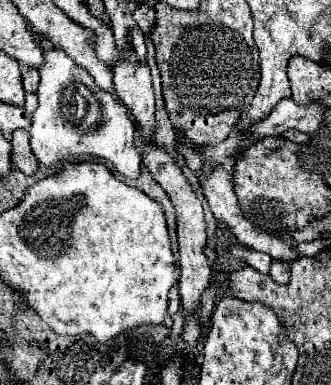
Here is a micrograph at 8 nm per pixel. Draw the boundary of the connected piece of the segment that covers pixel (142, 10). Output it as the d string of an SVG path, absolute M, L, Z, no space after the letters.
M139 5L133 13L133 19L137 21L139 29L143 31L145 37L151 37L153 27L155 27L155 9L149 5Z

